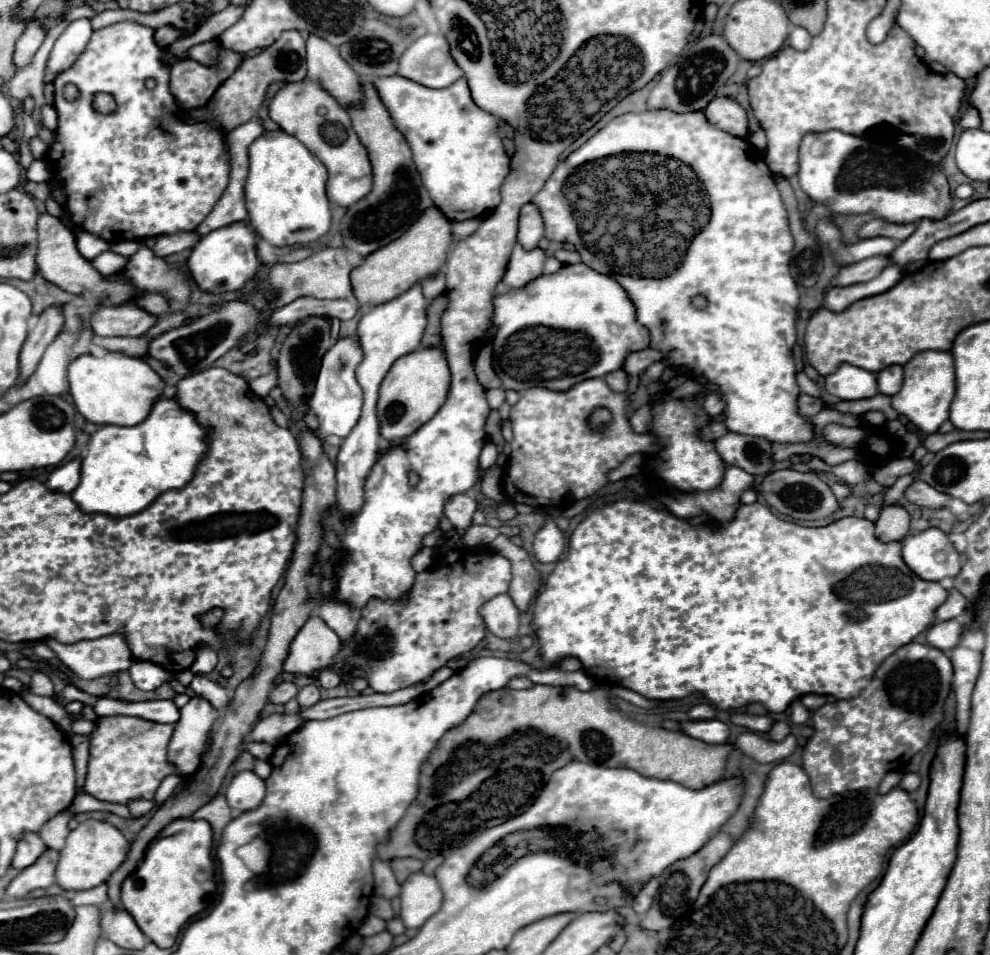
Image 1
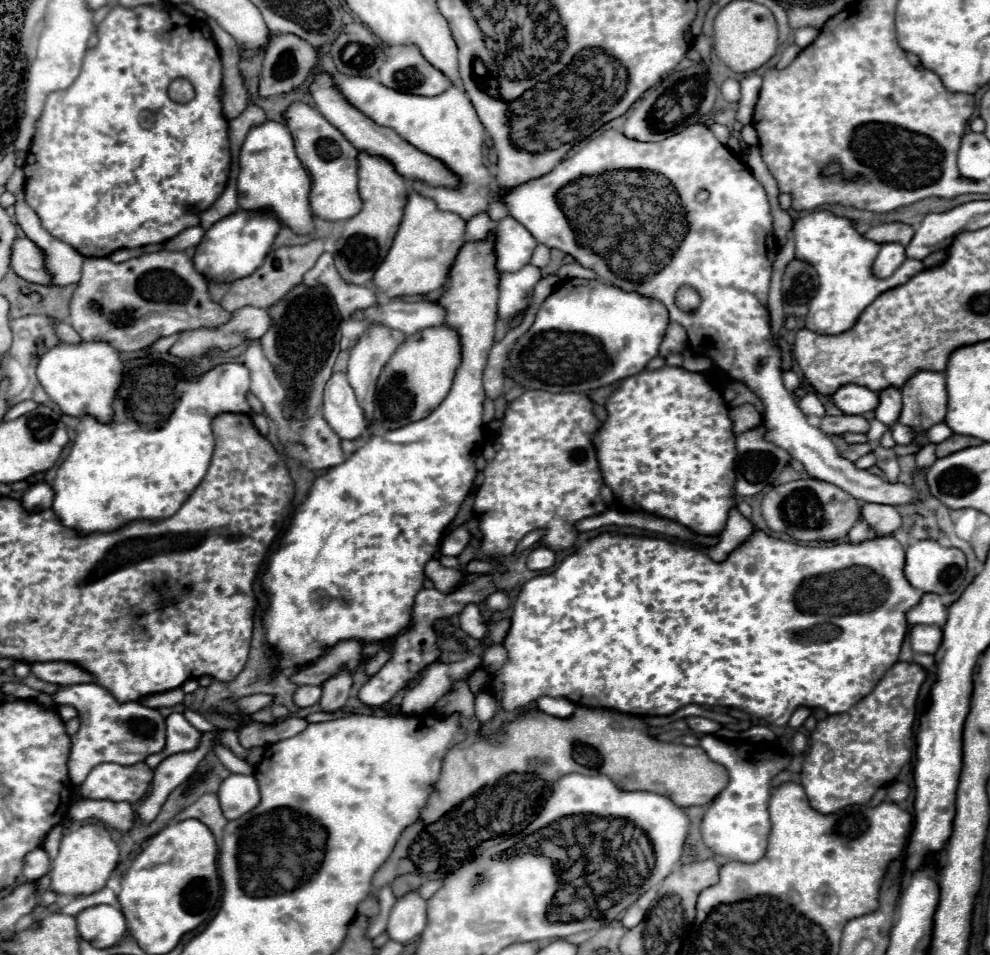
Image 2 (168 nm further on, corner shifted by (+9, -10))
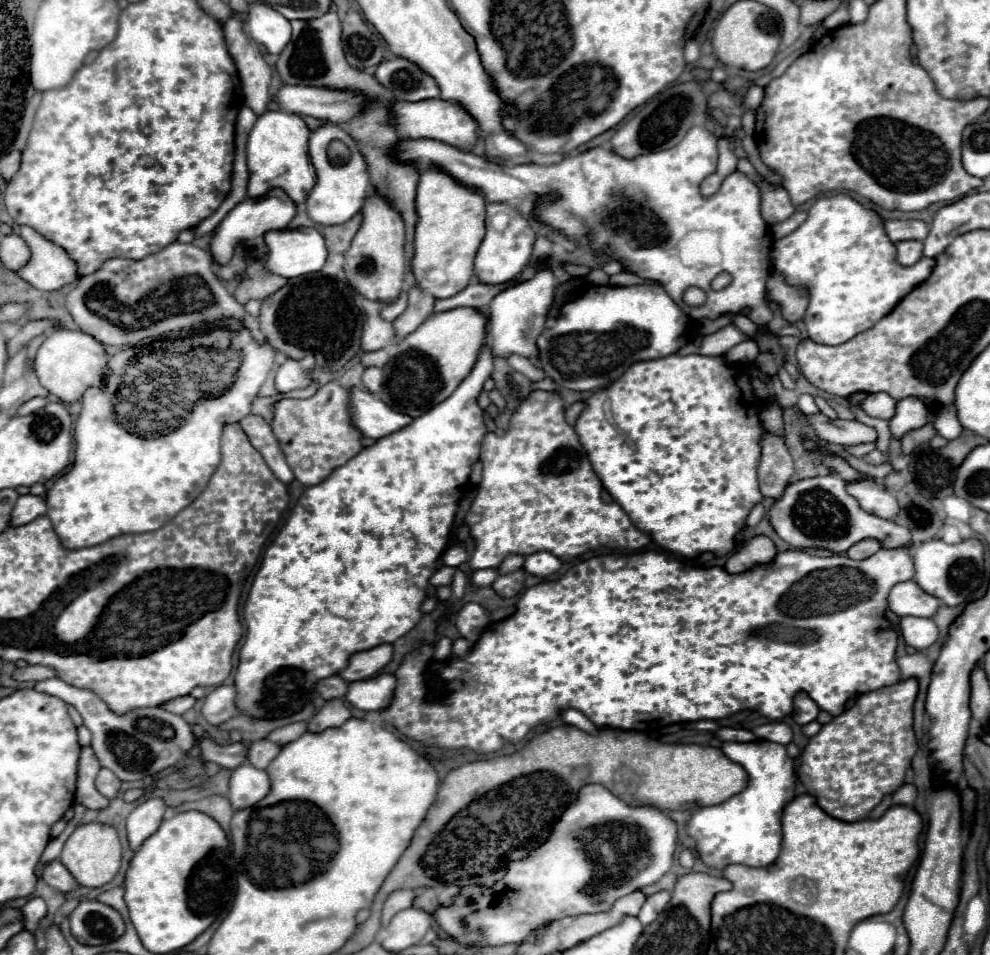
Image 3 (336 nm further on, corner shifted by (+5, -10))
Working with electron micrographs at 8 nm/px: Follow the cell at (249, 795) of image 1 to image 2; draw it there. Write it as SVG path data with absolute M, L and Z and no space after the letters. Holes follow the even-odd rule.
M230 774L220 790L218 790L220 806L226 816L226 820L236 820L256 808L260 802L260 792L254 776L244 776L244 774Z

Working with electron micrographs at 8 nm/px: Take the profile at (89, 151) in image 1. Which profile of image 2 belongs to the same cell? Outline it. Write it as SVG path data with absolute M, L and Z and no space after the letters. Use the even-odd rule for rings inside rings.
M164 4L164 8L112 8L110 14L100 22L98 26L98 44L90 48L84 56L82 72L76 78L76 82L60 92L52 92L46 100L44 112L38 120L38 130L32 140L32 148L28 152L26 164L24 164L24 194L26 194L26 204L40 216L42 226L58 240L70 244L76 248L82 256L96 258L96 256L110 256L112 252L120 248L140 248L148 244L162 244L176 234L180 234L186 228L198 226L200 224L200 212L210 208L214 200L220 196L220 192L226 186L228 172L230 172L230 148L228 148L228 122L222 116L222 104L220 104L220 94L222 94L222 62L220 62L220 52L218 46L212 38L212 32L204 20L186 16L170 4ZM174 78L186 78L192 82L196 96L188 104L176 104L168 98L168 84Z

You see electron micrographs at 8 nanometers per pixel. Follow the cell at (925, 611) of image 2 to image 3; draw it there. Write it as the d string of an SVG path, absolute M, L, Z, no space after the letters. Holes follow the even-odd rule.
M914 580L898 582L888 594L888 608L896 616L920 616L932 618L938 610L938 600L926 594Z

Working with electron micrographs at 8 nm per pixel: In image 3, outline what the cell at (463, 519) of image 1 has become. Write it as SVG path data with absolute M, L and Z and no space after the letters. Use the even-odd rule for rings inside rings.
M462 544L450 546L450 548L444 552L444 556L442 556L442 562L444 562L446 566L452 566L452 568L458 568L458 566L464 564L466 560L468 560L468 554L466 554L466 550L464 550Z

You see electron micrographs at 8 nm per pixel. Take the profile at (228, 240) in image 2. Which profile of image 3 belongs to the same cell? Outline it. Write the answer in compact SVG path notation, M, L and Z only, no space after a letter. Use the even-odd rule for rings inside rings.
M280 188L268 190L260 198L246 198L236 208L232 208L228 216L224 216L220 226L214 230L214 240L210 248L212 252L216 252L216 260L228 260L228 256L232 256L232 248L236 248L236 240L256 240L260 232L268 232L272 228L286 228L294 214L296 214L294 200Z

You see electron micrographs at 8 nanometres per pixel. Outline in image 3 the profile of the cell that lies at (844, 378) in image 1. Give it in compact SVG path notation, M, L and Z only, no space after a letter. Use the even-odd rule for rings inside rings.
M884 392L868 394L868 398L864 400L862 408L866 410L868 416L890 420L896 414L896 400L892 396L888 396L888 394L884 394Z

